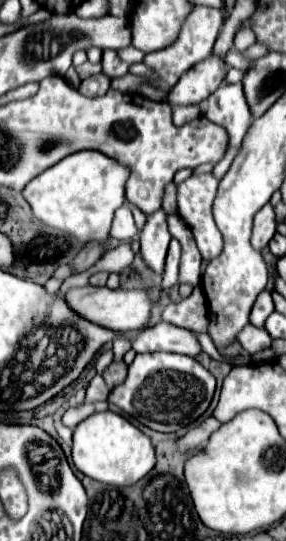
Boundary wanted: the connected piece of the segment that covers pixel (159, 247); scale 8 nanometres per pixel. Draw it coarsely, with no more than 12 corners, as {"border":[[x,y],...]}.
{"border":[[165,212],[141,230],[141,258],[163,274],[169,240]]}

